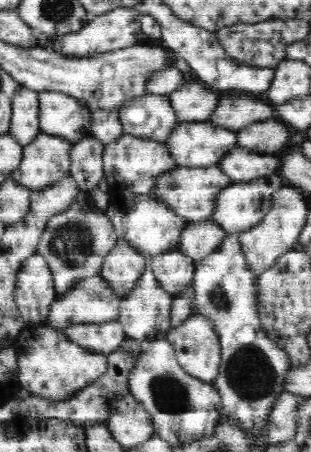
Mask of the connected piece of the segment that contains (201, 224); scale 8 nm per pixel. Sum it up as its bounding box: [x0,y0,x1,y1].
[177,219,226,262]

